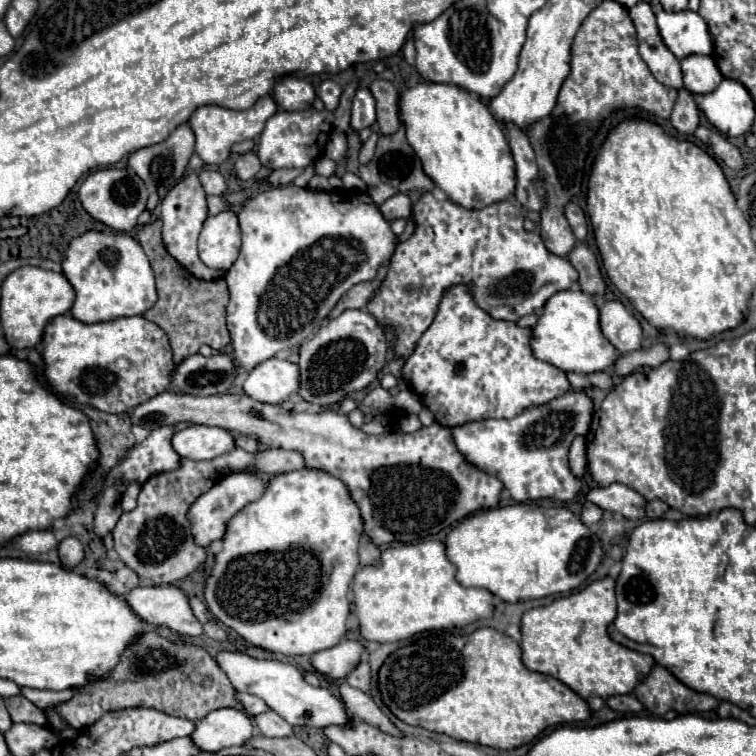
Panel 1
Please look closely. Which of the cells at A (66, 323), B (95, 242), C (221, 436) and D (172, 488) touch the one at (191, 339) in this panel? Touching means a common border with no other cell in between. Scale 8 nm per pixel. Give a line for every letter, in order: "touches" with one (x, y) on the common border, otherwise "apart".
A: touches (165, 335)
B: touches (151, 269)
C: apart
D: apart

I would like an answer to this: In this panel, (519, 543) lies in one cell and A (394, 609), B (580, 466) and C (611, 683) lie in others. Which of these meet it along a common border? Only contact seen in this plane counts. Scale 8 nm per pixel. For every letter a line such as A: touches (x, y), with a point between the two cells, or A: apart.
A: touches (459, 581)
B: apart
C: touches (578, 588)

